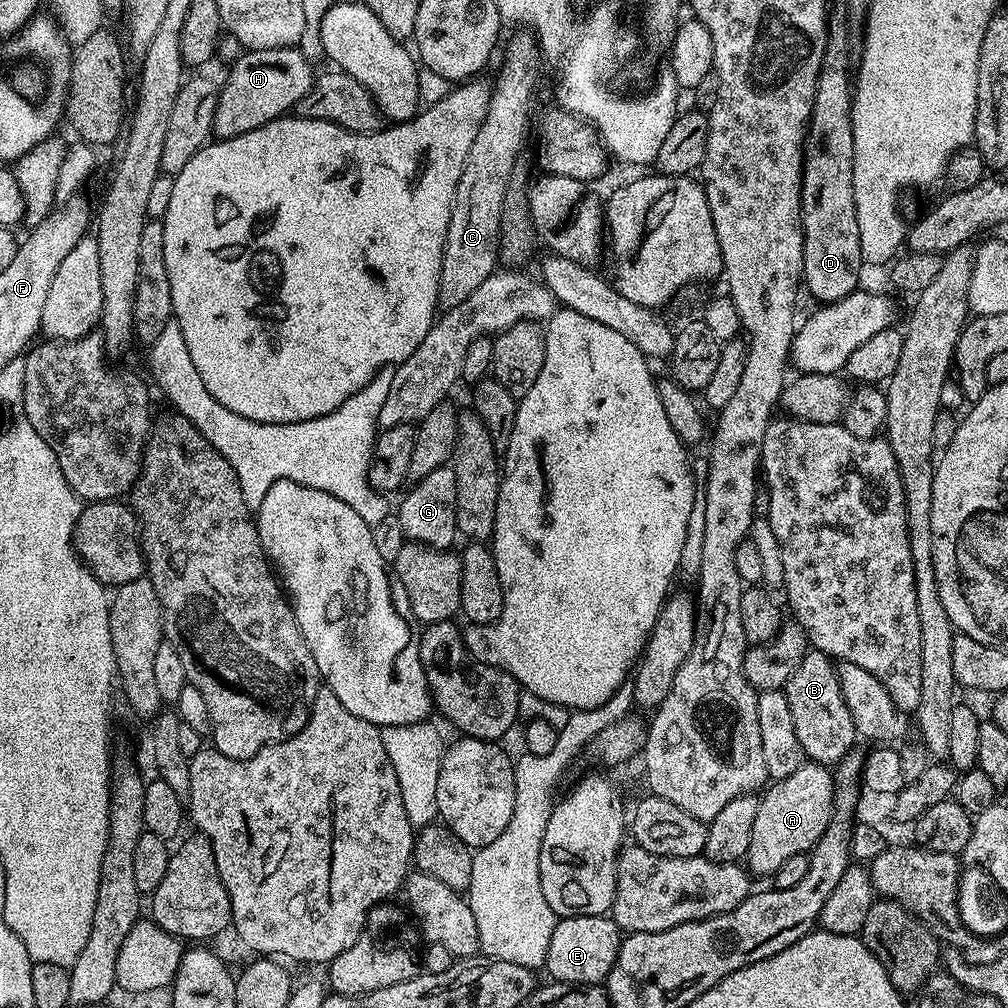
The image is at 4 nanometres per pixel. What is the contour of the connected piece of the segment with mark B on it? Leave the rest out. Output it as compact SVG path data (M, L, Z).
M810 650L802 658L798 670L790 674L782 690L786 694L786 702L790 702L790 714L794 717L798 742L802 742L802 750L811 763L835 766L846 753L853 751L855 744L852 743L858 740L856 727L854 718L850 718L846 698L842 698L833 657L827 656L825 652Z

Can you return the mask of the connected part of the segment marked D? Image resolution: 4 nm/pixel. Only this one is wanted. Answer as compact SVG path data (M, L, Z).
M833 3L828 14L828 41L826 42L826 50L824 51L822 66L820 67L818 82L816 83L816 93L812 103L808 133L804 139L804 169L802 170L802 190L800 191L800 221L802 222L802 234L804 235L804 249L802 250L804 275L802 280L806 285L806 292L808 288L809 294L814 299L820 300L816 302L819 302L821 305L834 304L837 300L849 296L851 292L857 291L861 287L860 264L863 265L865 263L864 249L858 238L858 214L854 206L854 134L852 133L852 93L854 91L854 82L850 77L850 72L848 76L848 31L850 31L848 13L845 12L843 3Z

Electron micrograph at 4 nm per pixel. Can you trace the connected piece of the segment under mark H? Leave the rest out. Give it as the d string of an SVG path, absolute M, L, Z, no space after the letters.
M299 47L253 48L240 55L244 56L237 58L224 84L222 80L218 88L220 97L212 127L212 135L218 140L229 140L238 134L258 130L258 126L266 126L271 120L289 115L312 88L314 64L300 52Z

